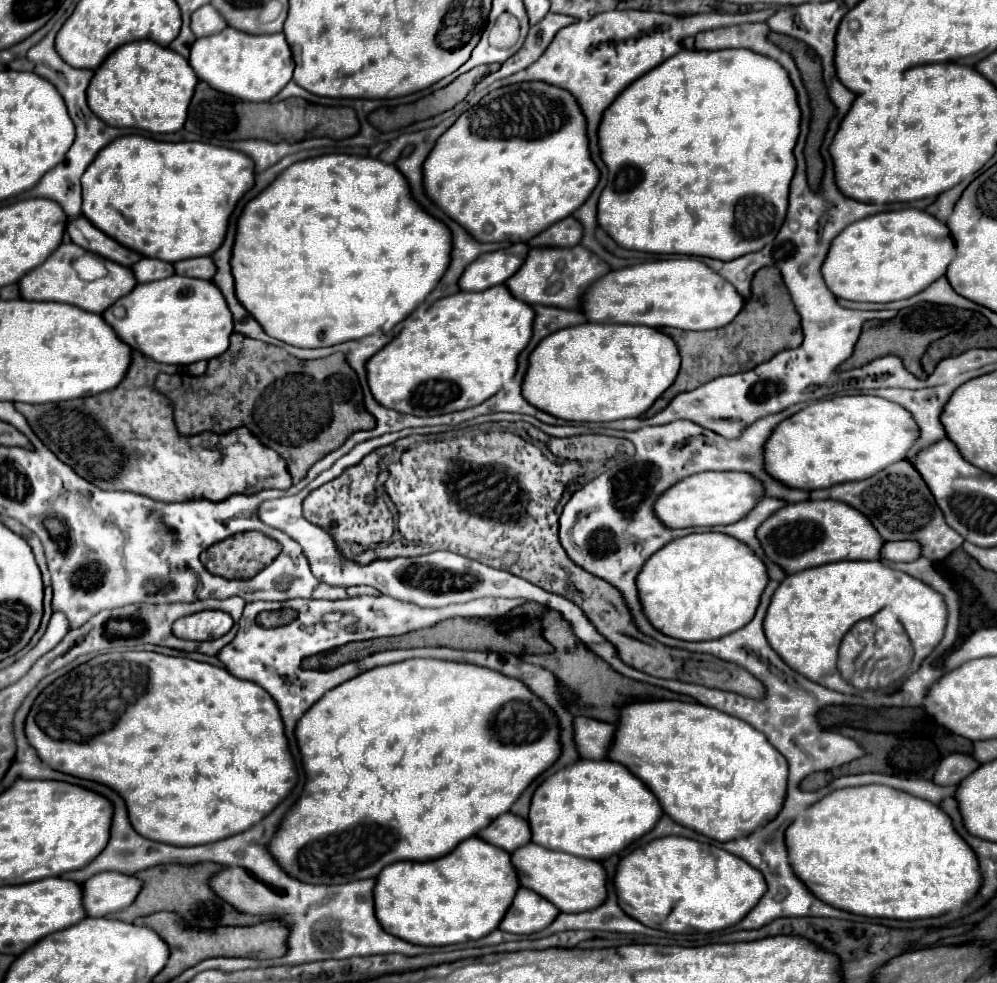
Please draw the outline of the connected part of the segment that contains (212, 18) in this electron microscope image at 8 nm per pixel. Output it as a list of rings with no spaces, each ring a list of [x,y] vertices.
[[[200,6],[194,14],[192,14],[192,22],[190,28],[194,32],[196,38],[204,38],[204,36],[212,36],[216,32],[220,32],[226,26],[224,18],[220,18],[220,14],[210,6]]]

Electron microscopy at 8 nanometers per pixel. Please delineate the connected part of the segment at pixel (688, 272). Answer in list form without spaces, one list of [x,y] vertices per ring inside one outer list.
[[[676,258],[612,270],[612,276],[604,276],[604,280],[588,292],[588,312],[584,312],[584,316],[590,322],[716,330],[730,324],[742,308],[744,298],[724,276],[696,258]]]

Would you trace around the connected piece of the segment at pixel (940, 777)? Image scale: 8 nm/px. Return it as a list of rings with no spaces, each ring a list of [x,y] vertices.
[[[954,752],[950,756],[946,756],[940,764],[938,770],[934,774],[934,782],[936,784],[960,784],[964,778],[968,778],[976,768],[980,766],[980,762],[970,756],[970,754],[960,754]]]

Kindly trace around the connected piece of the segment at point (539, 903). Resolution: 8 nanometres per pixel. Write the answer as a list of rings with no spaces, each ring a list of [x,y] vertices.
[[[520,888],[516,892],[510,910],[500,922],[500,930],[514,932],[514,934],[540,932],[548,928],[558,914],[560,910],[550,900],[544,900],[530,888]]]

